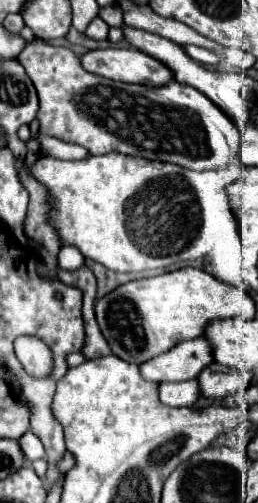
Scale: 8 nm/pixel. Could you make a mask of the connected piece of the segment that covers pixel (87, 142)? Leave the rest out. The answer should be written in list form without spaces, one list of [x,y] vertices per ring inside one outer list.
[[[38,39],[28,43],[18,59],[38,91],[40,131],[58,137],[62,141],[82,145],[92,155],[104,155],[114,151],[122,155],[138,155],[144,159],[158,159],[188,169],[204,171],[204,169],[226,167],[240,153],[240,141],[242,141],[240,129],[204,93],[200,93],[190,85],[170,81],[160,87],[148,87],[148,85],[128,85],[128,83],[108,81],[104,77],[84,71],[78,55],[74,55],[68,47],[54,47]]]

